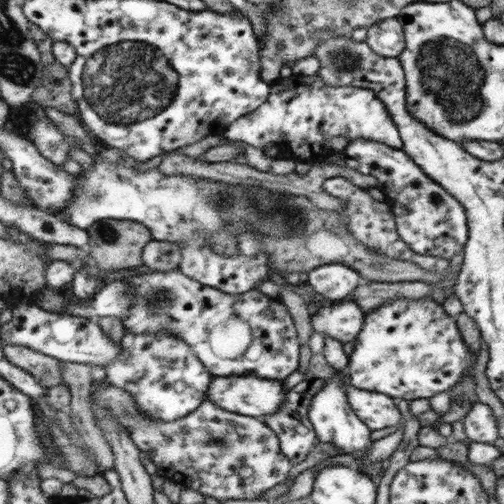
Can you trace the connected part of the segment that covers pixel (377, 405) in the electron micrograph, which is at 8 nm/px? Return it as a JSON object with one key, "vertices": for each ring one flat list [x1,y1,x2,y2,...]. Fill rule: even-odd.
{"vertices":[[346,386,346,397,358,418,371,430,394,426,402,420,402,413,391,396,381,392,360,390]]}

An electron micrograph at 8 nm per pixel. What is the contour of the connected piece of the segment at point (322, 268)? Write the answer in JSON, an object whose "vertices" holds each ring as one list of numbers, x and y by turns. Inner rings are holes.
{"vertices":[[346,264,320,265,308,273,309,279,307,281,310,286,331,303,347,300,358,286,369,282]]}

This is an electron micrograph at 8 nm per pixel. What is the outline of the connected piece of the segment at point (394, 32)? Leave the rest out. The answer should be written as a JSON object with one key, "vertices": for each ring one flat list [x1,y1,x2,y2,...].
{"vertices":[[397,17,380,20,367,30,368,36,365,42,376,54,386,58,397,58,404,50,404,32]]}

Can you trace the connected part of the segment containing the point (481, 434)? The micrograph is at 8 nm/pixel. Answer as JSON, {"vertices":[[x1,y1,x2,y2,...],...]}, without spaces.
{"vertices":[[479,400,473,403,462,422,464,433,474,442,492,445,500,436,492,408]]}

